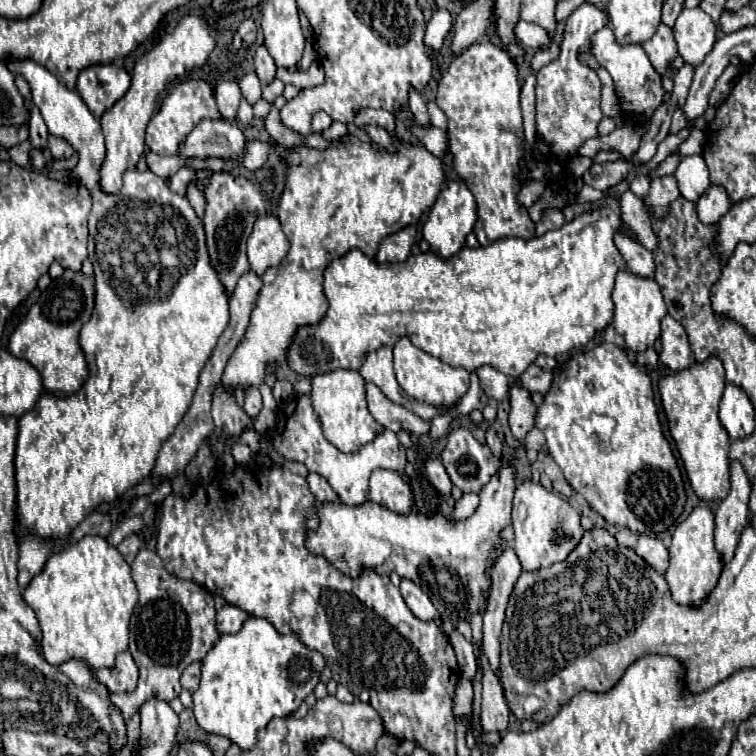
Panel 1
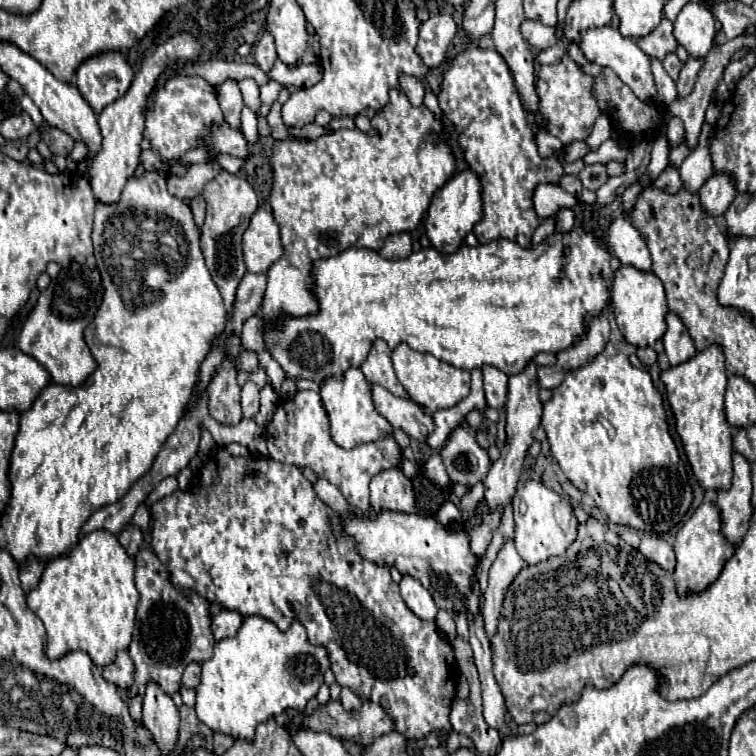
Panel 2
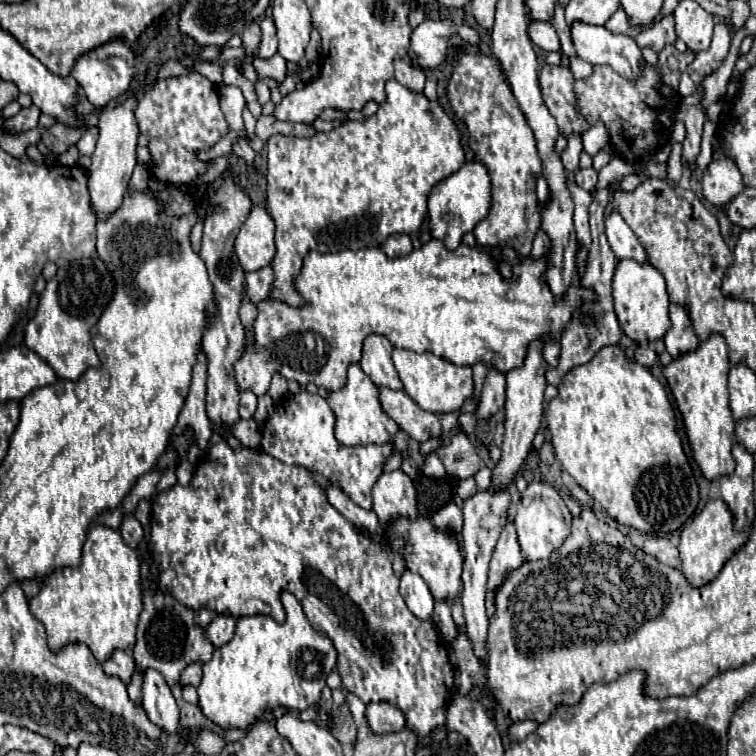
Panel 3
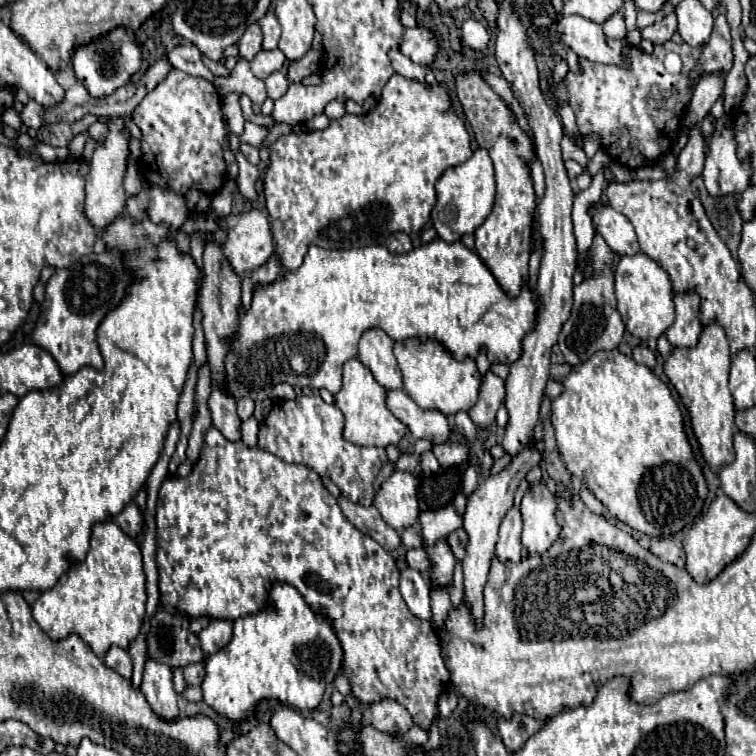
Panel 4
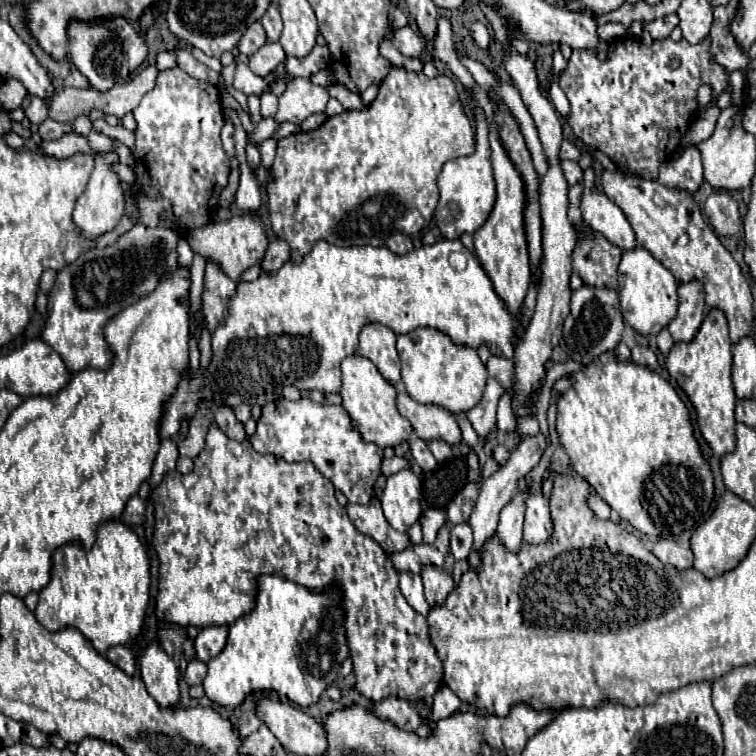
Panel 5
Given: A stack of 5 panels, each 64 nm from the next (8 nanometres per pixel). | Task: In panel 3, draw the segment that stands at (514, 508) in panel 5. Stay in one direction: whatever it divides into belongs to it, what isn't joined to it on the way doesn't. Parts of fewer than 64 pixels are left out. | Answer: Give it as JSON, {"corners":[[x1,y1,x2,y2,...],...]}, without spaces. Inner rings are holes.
{"corners":[[506,522,506,526,500,532,500,540,496,544,492,562,490,562,490,578,488,578,488,592,486,592,486,612,488,616,494,614,494,590,502,584,504,574,508,570,518,568,524,562,518,546,516,526,514,522]]}

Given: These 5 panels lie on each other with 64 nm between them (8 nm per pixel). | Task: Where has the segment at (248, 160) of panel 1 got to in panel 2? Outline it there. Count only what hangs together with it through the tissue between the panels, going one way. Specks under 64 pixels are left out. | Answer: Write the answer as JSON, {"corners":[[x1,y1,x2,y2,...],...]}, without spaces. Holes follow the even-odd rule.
{"corners":[[222,154,220,158,214,158,212,162,218,162,224,170,228,170,228,172,232,172,232,174,236,174,236,172,240,170,240,166,242,166,242,160,238,160,238,158,234,158,234,156,228,156,228,154]]}

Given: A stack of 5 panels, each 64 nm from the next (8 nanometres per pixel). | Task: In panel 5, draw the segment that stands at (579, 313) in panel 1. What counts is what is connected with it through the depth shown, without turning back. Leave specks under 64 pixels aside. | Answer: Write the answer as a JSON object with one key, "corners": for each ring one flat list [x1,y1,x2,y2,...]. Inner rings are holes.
{"corners":[[320,240,320,242,302,258,302,262,298,262,298,264,296,264,296,262,286,262,278,272,262,274,262,276,260,276,258,280,254,280,254,282,242,282,242,280,240,280,240,282,236,284,236,292,228,298,228,310,226,310,224,322,218,324,216,330,212,332,212,360,210,360,210,364,208,364,208,368,196,368,196,370,192,370,192,368,188,366,188,368,180,374,180,382,178,382,178,386,176,386,176,392,174,392,174,396,170,396,168,402,166,402,164,414,162,414,162,418,160,418,160,428,158,428,158,432,160,432,160,438,162,438,162,440,178,436,178,434,180,434,180,422,184,422,184,420,190,422,190,420,194,418,194,414,196,414,200,402,206,400,208,406,212,408,212,412,214,412,218,406,226,404,224,392,232,392,232,406,234,406,234,404,238,406,238,404,244,404,244,402,250,404,250,406,254,406,254,404,262,406,264,402,270,402,270,400,276,398,276,394,280,394,280,384,282,384,282,386,296,386,298,390,320,390,322,394,340,392,340,384,342,384,342,378,340,378,340,362,342,362,346,356,354,356,354,354,356,354,360,330,362,330,366,324,370,324,370,322,380,322,380,324,392,328,396,334,406,334,406,332,412,332,414,328,430,326,430,328,436,328,436,330,446,332,456,344,466,344,466,346,472,346,472,348,478,348,480,344,488,344,488,348,490,348,492,354,500,354,500,356,512,358,512,356,514,356,512,338,514,338,516,328,520,326,520,320,522,320,522,318,514,318,514,316,506,310,504,302,502,302,502,300,498,298,498,294,494,292,490,278,488,278,486,272,482,270,478,258,476,258,472,252,468,252,460,240,442,240,442,242,436,242,436,244,432,244,432,246,416,248,416,250,408,252,408,254,404,254,404,256,392,254,386,246,380,246,380,248,376,248,376,246,336,246,336,244,328,244,328,242],[248,360,256,360,256,362,258,362,258,370,246,370,246,368,250,368,250,362,248,362],[230,364,236,366,236,370,240,372,242,378,230,378,230,374,232,374,232,372,230,372],[242,380,244,380,244,382,242,382],[252,380,256,380,260,388,254,388]]}

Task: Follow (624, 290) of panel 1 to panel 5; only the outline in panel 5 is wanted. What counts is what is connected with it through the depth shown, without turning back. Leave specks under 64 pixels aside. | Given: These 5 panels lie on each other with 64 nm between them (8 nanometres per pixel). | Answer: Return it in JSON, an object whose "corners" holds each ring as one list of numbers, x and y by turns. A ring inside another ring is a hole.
{"corners":[[636,246,622,254,622,262,618,266,620,272,620,308,622,316,628,324,634,326,640,334,658,334,668,322,676,316,678,308,678,280,670,270,666,270,660,260,656,260,646,248]]}

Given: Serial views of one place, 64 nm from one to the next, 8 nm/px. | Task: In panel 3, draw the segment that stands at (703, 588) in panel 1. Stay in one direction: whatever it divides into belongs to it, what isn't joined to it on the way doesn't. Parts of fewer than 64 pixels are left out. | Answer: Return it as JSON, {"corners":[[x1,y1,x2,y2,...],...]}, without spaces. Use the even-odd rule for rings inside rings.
{"corners":[[716,498,710,500,704,510,700,514,696,514,684,528,682,528,682,536,680,536,680,558,682,558,682,572,688,578,688,582,692,586,704,586,708,582,712,582,718,572,722,570,722,566,746,544,748,536,750,536,750,526,744,528,744,532,736,532,734,530,734,516,732,512,728,512,728,504,724,504,724,500]]}

